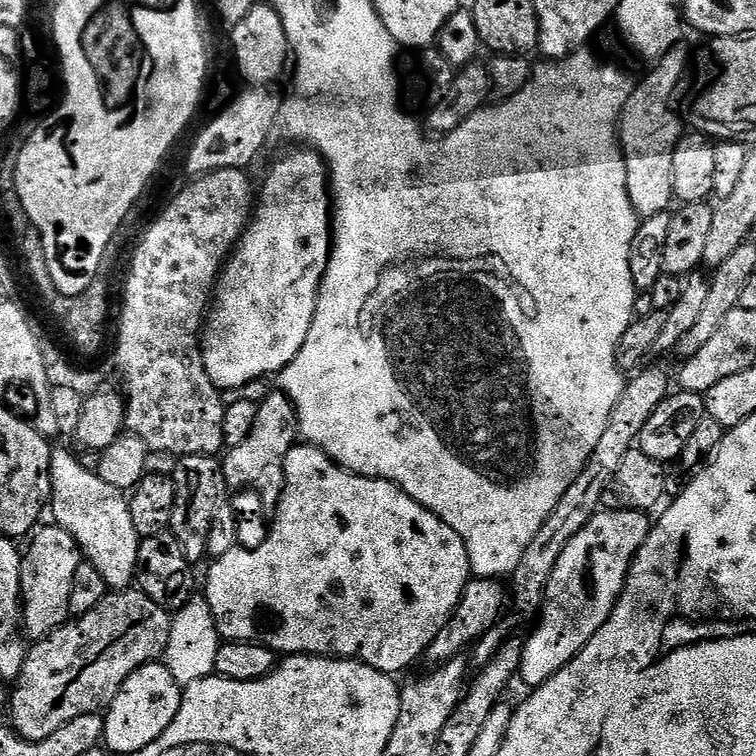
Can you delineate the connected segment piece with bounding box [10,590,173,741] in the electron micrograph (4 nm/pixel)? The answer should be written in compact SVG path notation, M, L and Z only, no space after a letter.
M109 591L94 610L29 647L22 674L10 692L11 727L23 740L41 740L74 718L103 713L134 670L165 655L172 619L142 591Z

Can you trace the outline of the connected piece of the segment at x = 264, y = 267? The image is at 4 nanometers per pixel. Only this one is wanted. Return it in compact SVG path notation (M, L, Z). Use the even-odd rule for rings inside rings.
M300 146L295 149L297 152L288 152L272 169L268 172L268 177L264 180L264 185L259 185L258 199L254 204L254 211L249 219L248 226L244 230L244 235L240 237L239 244L236 245L231 256L228 257L219 280L216 282L214 299L210 304L210 311L206 317L206 323L202 329L202 347L204 349L204 365L206 374L210 374L210 382L221 390L230 387L246 386L247 383L255 380L275 377L302 350L306 342L306 334L310 334L310 326L314 322L316 313L316 303L320 293L320 284L324 281L326 266L332 256L332 237L334 235L334 209L332 207L332 194L330 191L330 177L328 166L323 156L319 152L307 147Z

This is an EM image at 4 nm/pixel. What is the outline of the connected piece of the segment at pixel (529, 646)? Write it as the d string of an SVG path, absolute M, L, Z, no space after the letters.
M601 510L578 535L562 550L562 558L554 566L550 574L550 582L546 590L544 607L539 609L540 621L536 629L524 640L524 649L520 659L519 679L528 683L529 689L539 688L545 684L558 670L562 670L590 642L590 638L610 618L616 600L624 591L624 583L632 569L632 560L638 550L646 542L650 527L649 517L642 512L610 512Z

